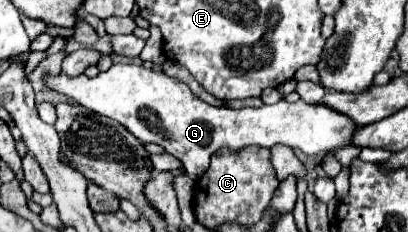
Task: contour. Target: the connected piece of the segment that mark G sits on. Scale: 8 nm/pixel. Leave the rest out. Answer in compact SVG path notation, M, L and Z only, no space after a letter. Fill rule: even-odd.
M115 64L107 72L99 72L95 78L87 78L85 74L75 78L59 74L55 78L47 78L47 86L89 108L91 112L123 124L141 142L163 146L165 152L183 162L189 178L193 180L203 176L211 154L221 148L241 150L245 146L271 148L275 144L283 144L309 156L317 156L349 146L357 132L357 124L347 114L341 114L325 104L307 104L305 100L279 100L271 106L247 106L239 110L211 106L193 96L187 84L169 78L163 72L155 72L153 68L135 64Z

